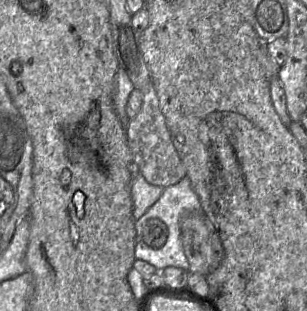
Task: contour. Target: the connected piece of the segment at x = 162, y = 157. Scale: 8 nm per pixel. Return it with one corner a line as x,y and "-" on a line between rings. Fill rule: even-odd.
152,81
142,91
141,109
126,126
127,142
137,165
137,170
144,179
154,186
166,188
184,178
186,169
172,143

